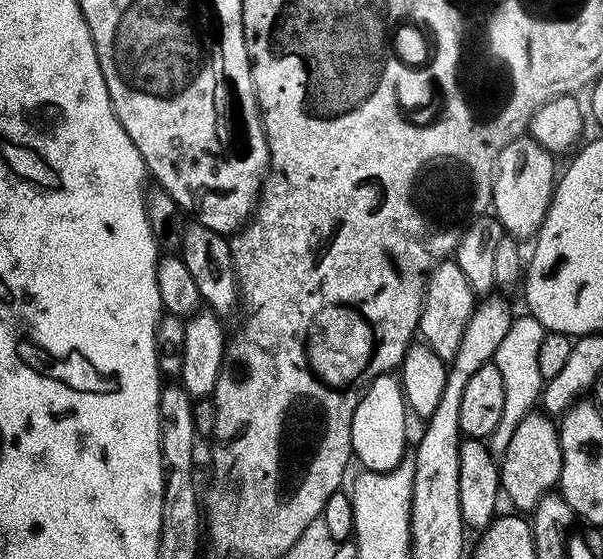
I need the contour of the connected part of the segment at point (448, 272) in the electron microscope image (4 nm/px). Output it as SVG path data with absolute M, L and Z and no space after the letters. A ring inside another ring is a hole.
M444 260L436 264L427 276L427 291L423 293L423 311L419 317L417 331L422 345L438 358L455 358L457 348L461 348L465 324L469 324L469 316L475 310L476 301L475 289L471 287L469 280L465 280L465 272L461 272L461 268L454 260Z

